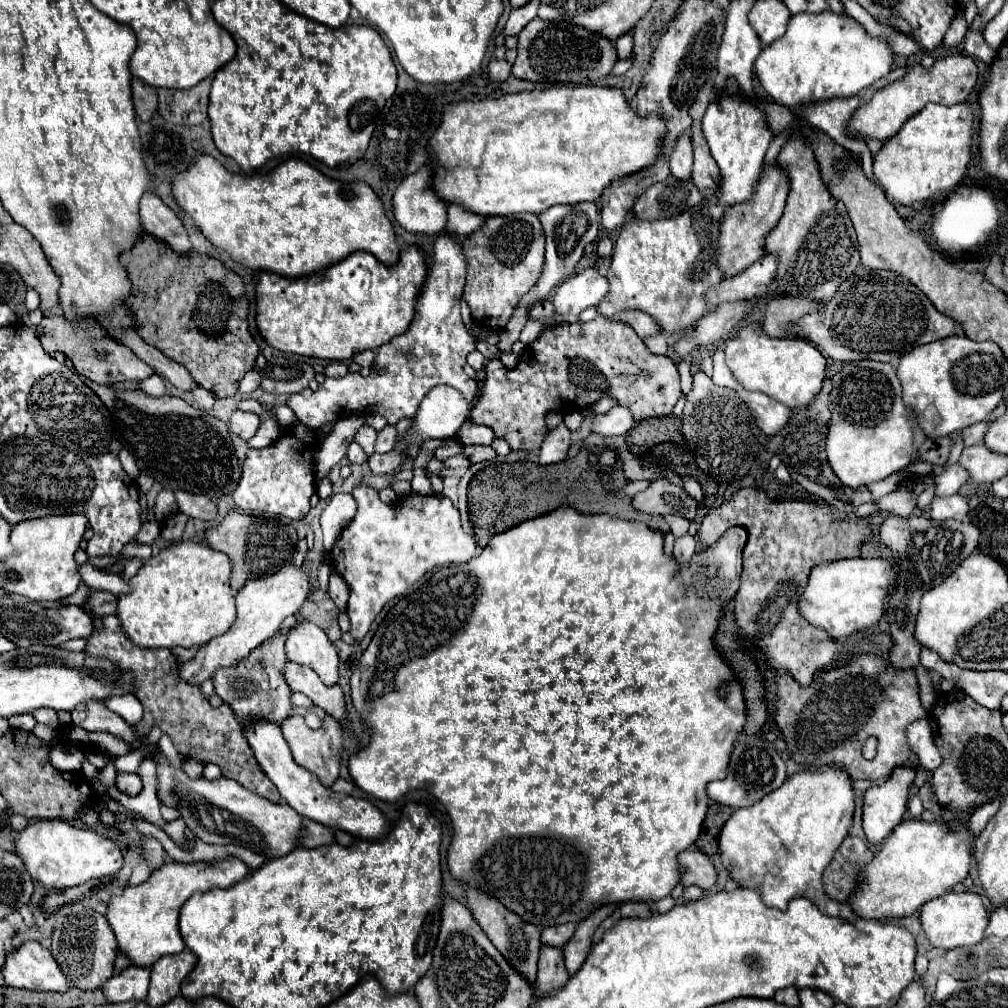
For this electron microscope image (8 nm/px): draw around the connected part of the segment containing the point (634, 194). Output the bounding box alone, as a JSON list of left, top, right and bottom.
[600,158,670,232]

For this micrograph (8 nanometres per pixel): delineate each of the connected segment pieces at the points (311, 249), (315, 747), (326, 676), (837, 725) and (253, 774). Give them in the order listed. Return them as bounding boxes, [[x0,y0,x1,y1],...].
[[172,154,400,278],[282,714,344,786],[286,622,338,684],[776,654,924,780],[86,616,282,802]]

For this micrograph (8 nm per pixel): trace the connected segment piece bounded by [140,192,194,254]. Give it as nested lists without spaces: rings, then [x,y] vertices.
[[[144,194],[140,202],[140,216],[144,232],[156,236],[156,240],[168,244],[178,254],[188,254],[194,250],[182,220],[154,194]]]

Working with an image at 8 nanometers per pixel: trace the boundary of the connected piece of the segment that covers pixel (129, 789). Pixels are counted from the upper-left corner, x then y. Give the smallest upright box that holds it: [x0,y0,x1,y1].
[116,772,142,796]

